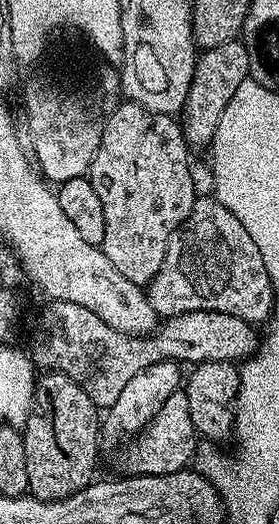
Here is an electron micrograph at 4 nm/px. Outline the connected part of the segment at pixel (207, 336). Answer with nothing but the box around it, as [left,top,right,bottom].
[28,300,260,408]

